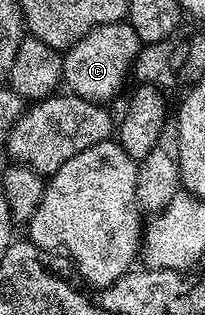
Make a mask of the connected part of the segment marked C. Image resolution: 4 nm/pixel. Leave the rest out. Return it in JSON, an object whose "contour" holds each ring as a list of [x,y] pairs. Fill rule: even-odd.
{"contour":[[[128,21],[108,23],[91,29],[63,55],[63,83],[72,94],[92,103],[112,104],[112,99],[125,87],[125,78],[131,75],[131,68],[137,54],[141,52],[139,33],[131,29]]]}

